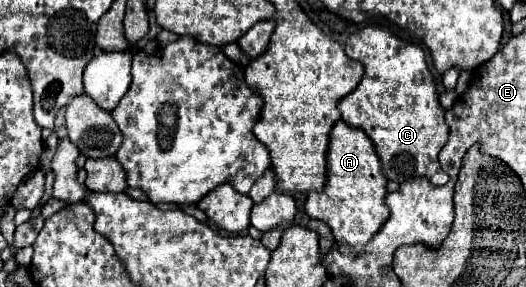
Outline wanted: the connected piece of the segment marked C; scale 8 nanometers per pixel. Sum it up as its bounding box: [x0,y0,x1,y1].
[338,26,448,186]

